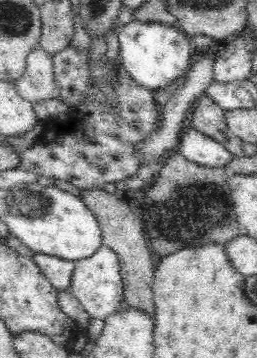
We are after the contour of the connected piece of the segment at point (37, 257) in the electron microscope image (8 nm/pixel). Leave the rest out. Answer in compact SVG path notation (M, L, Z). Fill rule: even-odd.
M34 253L32 261L56 291L70 289L70 281L72 281L72 275L76 269L74 261L64 261L64 259L46 255L46 253Z

